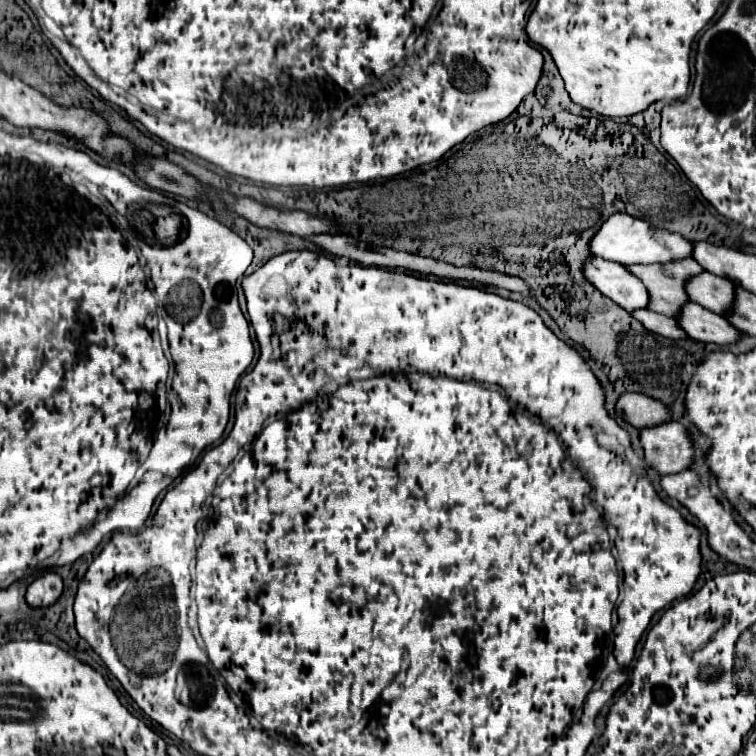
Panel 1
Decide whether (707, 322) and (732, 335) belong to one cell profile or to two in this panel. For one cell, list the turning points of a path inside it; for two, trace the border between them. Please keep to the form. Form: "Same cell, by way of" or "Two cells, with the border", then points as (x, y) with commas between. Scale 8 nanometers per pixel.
Same cell, by way of (719, 332)

